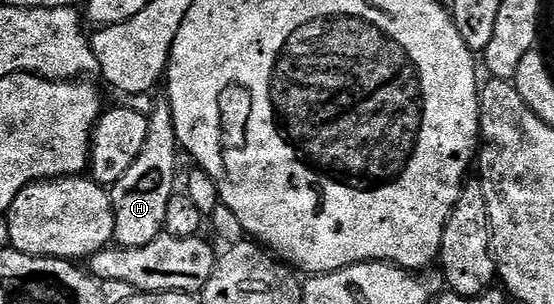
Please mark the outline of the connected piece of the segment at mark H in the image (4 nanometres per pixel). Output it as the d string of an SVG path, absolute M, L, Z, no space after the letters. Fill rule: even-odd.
M160 99L149 109L147 122L149 135L145 139L141 155L137 155L133 167L129 167L129 171L125 171L119 182L109 189L111 206L115 212L113 241L116 246L125 249L145 247L161 236L164 232L165 210L169 207L169 199L177 192L175 172L179 169L181 146L175 134L170 101Z

